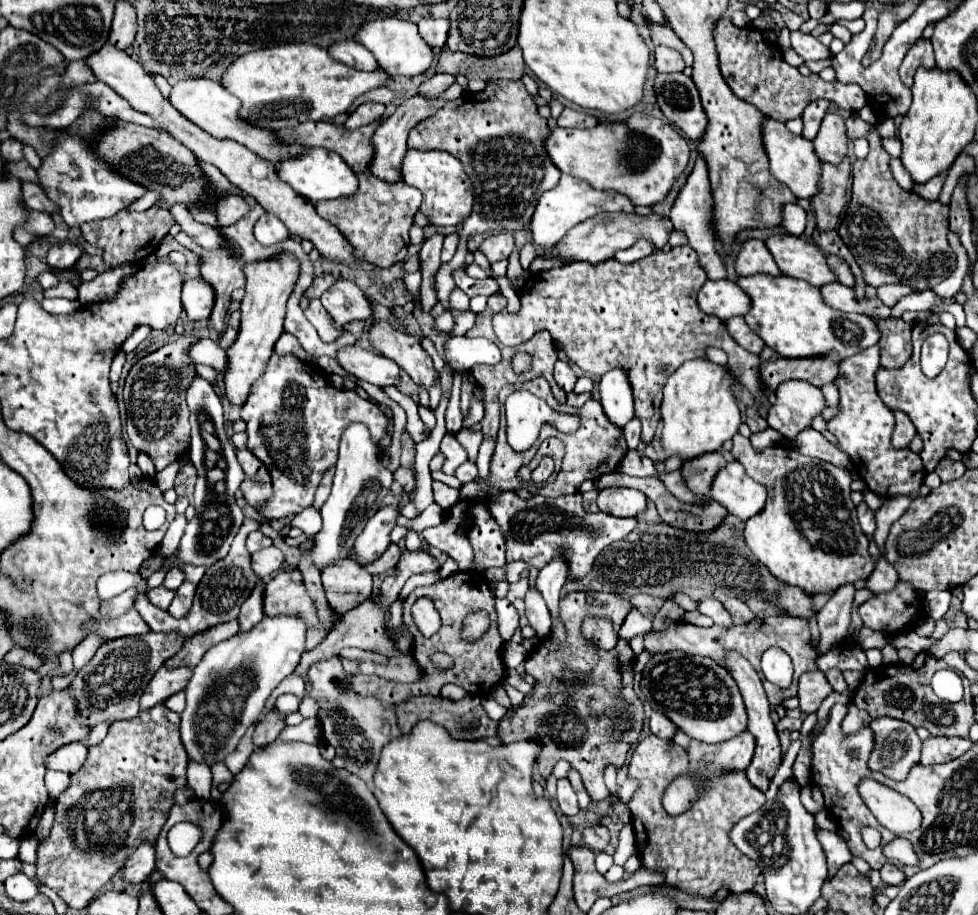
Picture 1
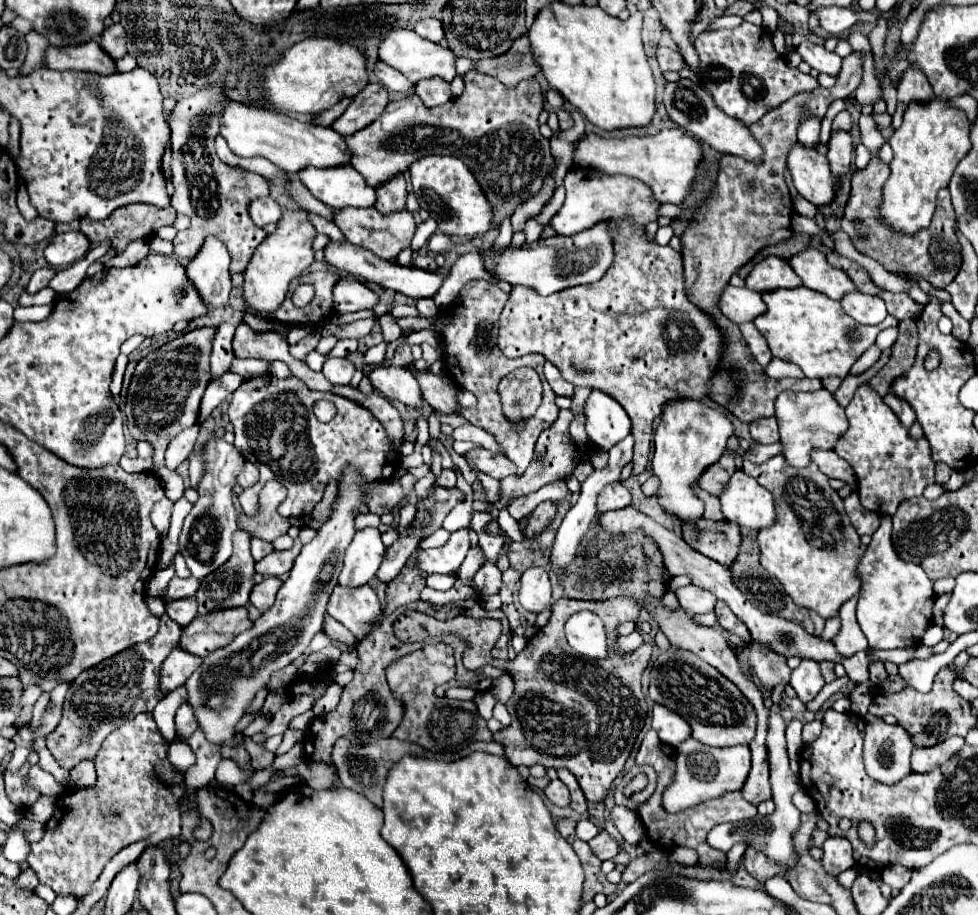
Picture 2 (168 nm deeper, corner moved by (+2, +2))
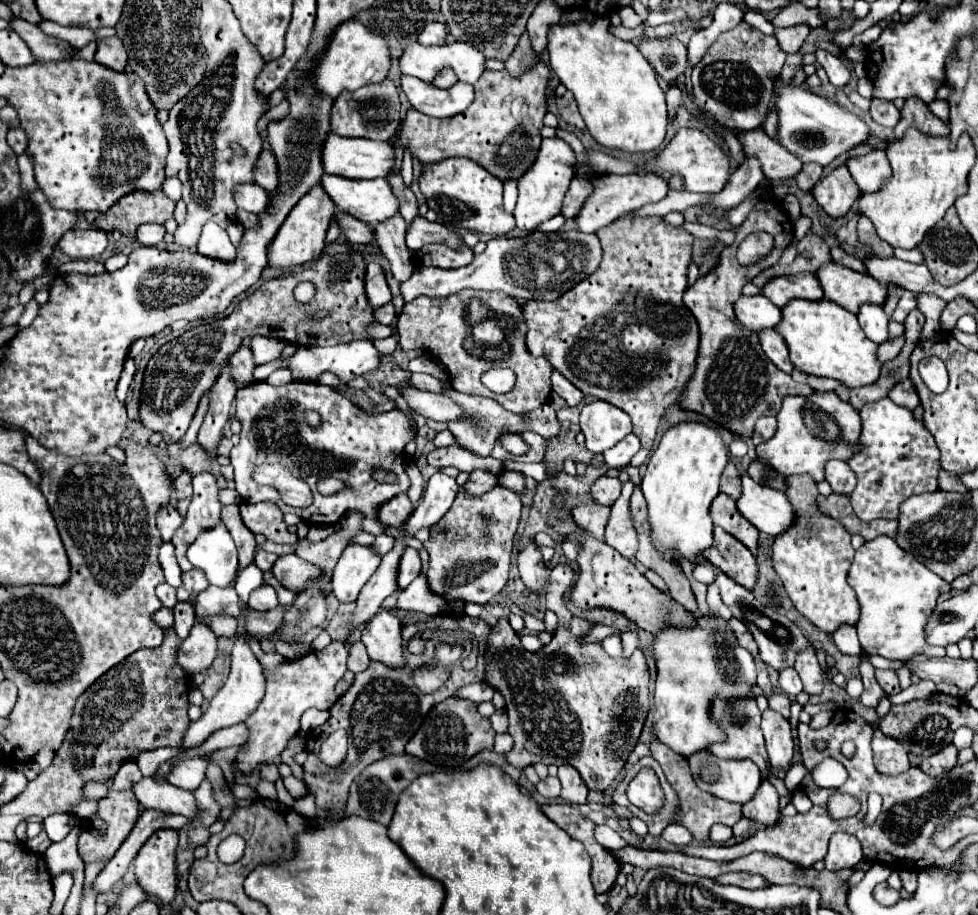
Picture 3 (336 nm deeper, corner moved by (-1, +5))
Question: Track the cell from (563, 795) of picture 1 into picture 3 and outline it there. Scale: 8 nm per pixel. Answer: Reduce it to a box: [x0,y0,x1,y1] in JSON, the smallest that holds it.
[536,777,560,799]

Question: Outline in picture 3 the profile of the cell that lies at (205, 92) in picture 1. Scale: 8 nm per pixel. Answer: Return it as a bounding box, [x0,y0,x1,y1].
[322,131,394,179]

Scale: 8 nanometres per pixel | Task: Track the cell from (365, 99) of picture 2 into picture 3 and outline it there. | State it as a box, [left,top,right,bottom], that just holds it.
[330,79,402,141]

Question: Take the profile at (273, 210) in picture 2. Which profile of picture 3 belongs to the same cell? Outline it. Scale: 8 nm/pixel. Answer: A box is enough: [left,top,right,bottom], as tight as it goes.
[234,183,270,215]

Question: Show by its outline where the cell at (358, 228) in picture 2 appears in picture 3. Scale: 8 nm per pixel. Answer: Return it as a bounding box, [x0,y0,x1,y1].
[406,215,458,251]

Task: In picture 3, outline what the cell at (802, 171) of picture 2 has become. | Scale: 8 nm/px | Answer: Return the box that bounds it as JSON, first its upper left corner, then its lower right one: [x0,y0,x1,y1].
[810,165,862,217]

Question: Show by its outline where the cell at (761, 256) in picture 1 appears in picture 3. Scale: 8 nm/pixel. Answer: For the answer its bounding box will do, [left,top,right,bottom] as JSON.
[762,273,824,307]

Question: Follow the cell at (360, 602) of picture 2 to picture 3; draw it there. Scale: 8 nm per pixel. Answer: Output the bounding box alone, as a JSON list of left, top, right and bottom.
[362,609,402,667]

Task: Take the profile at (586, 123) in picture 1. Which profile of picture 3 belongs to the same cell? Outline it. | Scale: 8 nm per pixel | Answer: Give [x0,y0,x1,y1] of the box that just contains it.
[556,91,584,129]

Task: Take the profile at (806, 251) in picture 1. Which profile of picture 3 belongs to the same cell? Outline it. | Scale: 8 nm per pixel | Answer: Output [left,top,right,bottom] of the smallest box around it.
[814,261,886,313]

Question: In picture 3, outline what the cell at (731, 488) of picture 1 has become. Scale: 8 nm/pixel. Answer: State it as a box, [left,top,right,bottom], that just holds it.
[736,473,794,537]

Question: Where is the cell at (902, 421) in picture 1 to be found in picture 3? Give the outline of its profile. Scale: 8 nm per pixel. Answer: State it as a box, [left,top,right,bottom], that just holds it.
[888,379,920,411]

